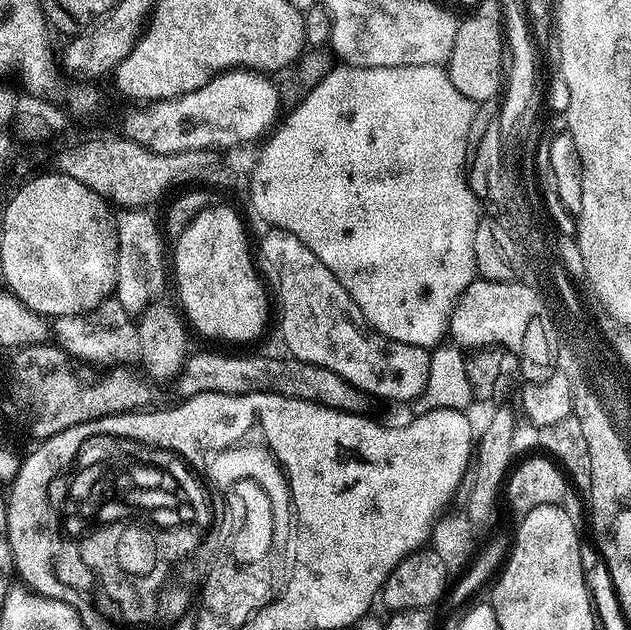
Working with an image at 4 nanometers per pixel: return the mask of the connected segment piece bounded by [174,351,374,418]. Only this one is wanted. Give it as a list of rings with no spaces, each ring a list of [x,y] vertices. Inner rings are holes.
[[[196,352],[184,361],[184,369],[181,370],[174,388],[181,392],[181,397],[196,396],[199,392],[213,392],[214,394],[226,394],[227,396],[242,397],[249,396],[252,392],[273,392],[279,396],[296,396],[301,402],[314,402],[328,409],[339,412],[349,412],[356,417],[363,417],[374,405],[373,397],[367,396],[358,386],[346,382],[342,374],[334,374],[334,370],[326,370],[326,366],[314,366],[310,362],[293,360],[280,356],[223,356],[220,352]]]

